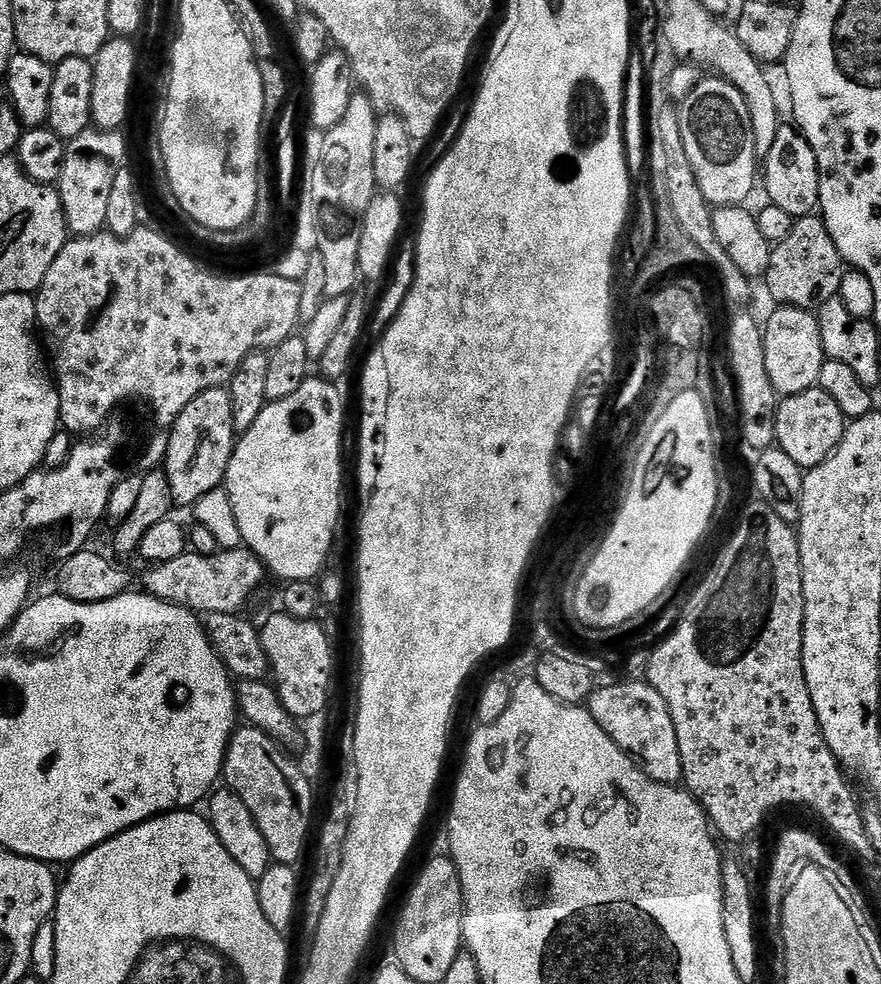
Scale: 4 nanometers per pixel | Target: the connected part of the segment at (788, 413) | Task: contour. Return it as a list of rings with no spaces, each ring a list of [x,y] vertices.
[[[819,386],[802,390],[800,394],[785,396],[776,406],[776,444],[790,459],[798,462],[802,470],[807,470],[826,462],[833,450],[844,437],[846,417],[834,398],[826,394]]]

